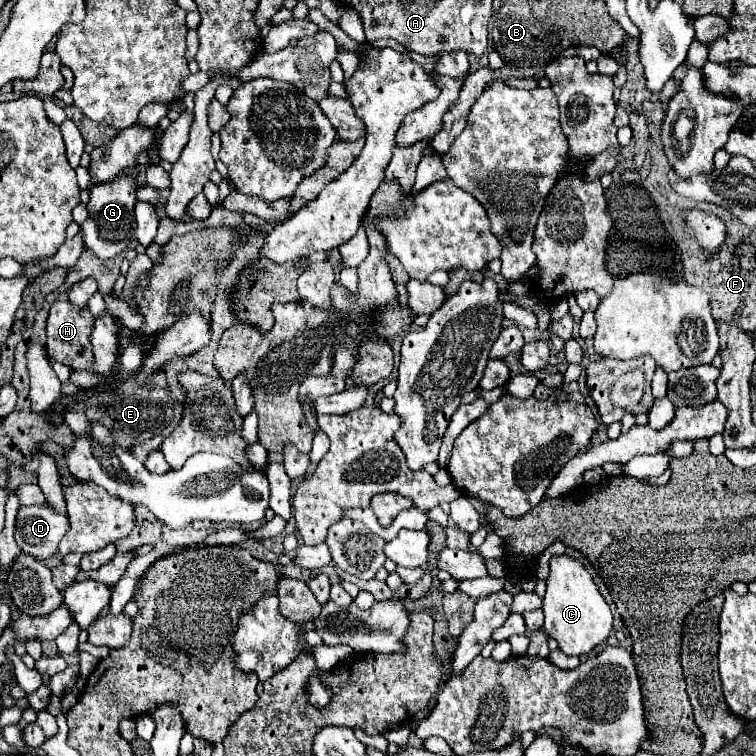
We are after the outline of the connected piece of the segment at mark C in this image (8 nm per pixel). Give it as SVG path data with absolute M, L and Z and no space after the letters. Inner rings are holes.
M553 555L549 561L549 577L547 577L547 593L543 597L543 613L545 613L545 633L559 643L559 649L565 655L583 655L589 653L595 645L603 643L613 629L613 613L599 587L595 585L589 571L581 561L563 555Z

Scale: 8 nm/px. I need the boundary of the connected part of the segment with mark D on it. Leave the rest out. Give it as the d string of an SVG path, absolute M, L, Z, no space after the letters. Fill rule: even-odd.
M47 503L21 507L17 513L15 541L23 553L39 561L45 561L57 553L59 541L67 531L67 515L57 513Z

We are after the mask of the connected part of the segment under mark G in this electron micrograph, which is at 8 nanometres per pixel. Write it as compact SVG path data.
M123 173L113 181L91 187L91 199L87 203L89 219L81 225L81 235L85 245L99 259L111 259L119 255L129 247L131 241L135 241L135 215L133 215L135 187L137 187L137 179L129 173Z

